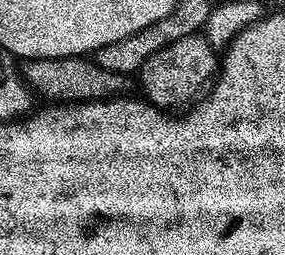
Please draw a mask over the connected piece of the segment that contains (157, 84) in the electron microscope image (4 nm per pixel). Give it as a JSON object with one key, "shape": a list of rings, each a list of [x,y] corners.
{"shape":[[[204,34],[188,35],[180,41],[171,41],[167,49],[159,49],[159,53],[151,53],[151,57],[143,61],[139,78],[141,87],[145,90],[144,98],[155,107],[177,109],[180,103],[188,104],[198,94],[196,91],[201,86],[204,88],[214,78],[218,67],[218,52]]]}

